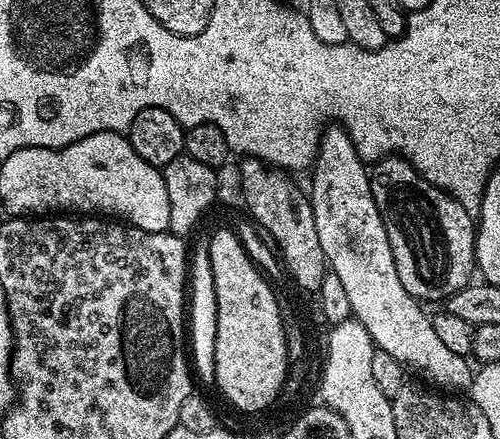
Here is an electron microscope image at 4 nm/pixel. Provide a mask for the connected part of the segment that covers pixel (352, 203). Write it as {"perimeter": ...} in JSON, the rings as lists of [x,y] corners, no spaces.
{"perimeter":[[[332,123],[325,128],[320,134],[320,146],[316,152],[316,159],[312,162],[310,176],[312,176],[312,189],[310,188],[310,200],[312,210],[314,211],[314,227],[318,227],[318,243],[322,243],[322,251],[324,252],[324,260],[327,261],[330,272],[338,275],[338,279],[342,283],[342,287],[346,290],[346,296],[350,298],[350,307],[352,308],[352,317],[362,323],[362,327],[366,327],[366,331],[370,335],[373,346],[376,349],[386,351],[386,355],[394,355],[394,359],[398,359],[398,363],[404,366],[405,370],[412,371],[417,369],[420,373],[425,373],[430,380],[433,381],[433,386],[439,387],[444,391],[460,391],[456,389],[471,390],[472,379],[474,376],[473,366],[468,366],[470,363],[468,357],[462,355],[454,355],[454,351],[449,351],[441,341],[438,340],[438,335],[432,326],[432,317],[429,314],[424,314],[425,306],[417,301],[415,297],[406,291],[406,287],[402,287],[402,279],[398,279],[398,267],[394,267],[394,255],[390,251],[390,239],[386,235],[386,227],[382,223],[382,215],[378,211],[378,207],[374,203],[374,195],[370,191],[370,179],[368,178],[370,169],[369,166],[358,155],[358,151],[354,147],[354,143],[350,139],[348,132],[343,129],[338,123]]]}

